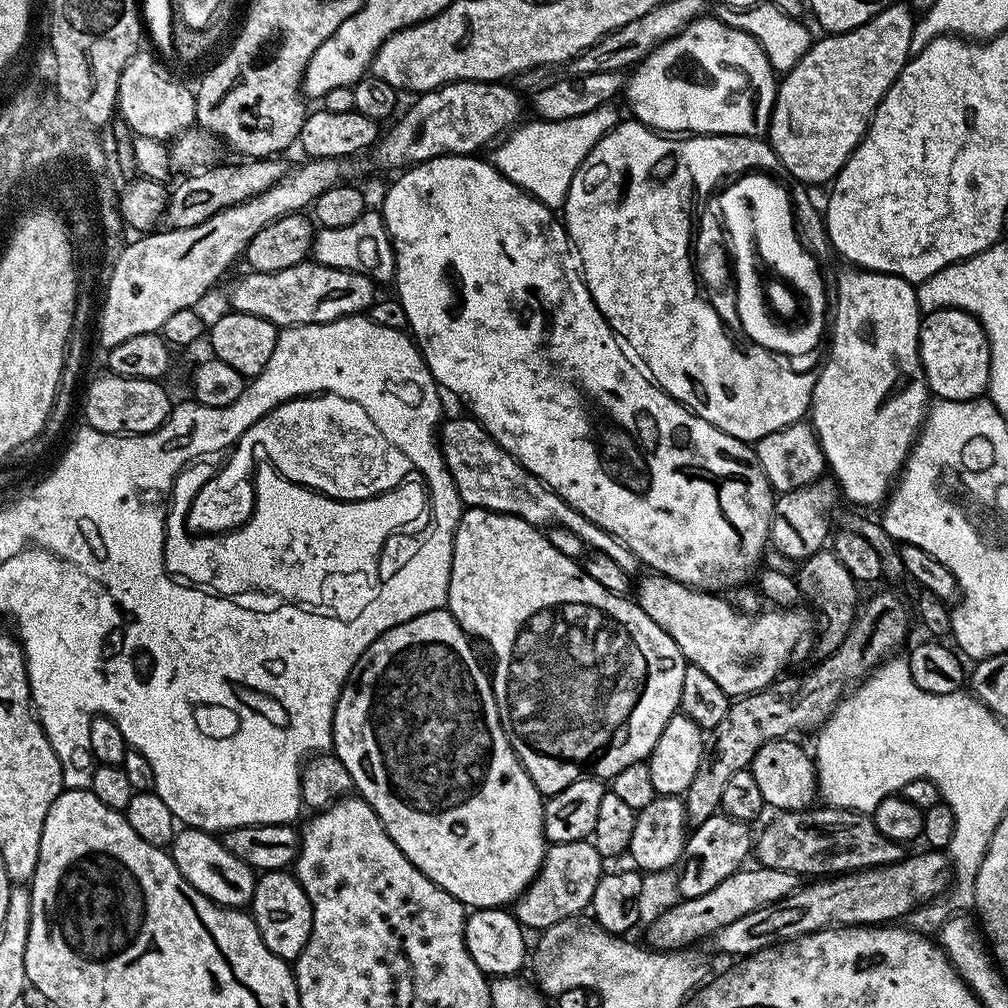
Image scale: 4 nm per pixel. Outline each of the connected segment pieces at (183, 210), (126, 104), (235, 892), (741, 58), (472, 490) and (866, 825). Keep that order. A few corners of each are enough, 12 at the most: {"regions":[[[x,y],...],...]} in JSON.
{"regions":[[[280,158],[196,172],[168,194],[168,228],[189,228],[270,190]],[[151,51],[118,78],[133,137],[171,142],[196,124],[196,93]],[[181,827],[174,866],[222,908],[251,905],[257,873],[223,839]],[[705,14],[622,96],[661,134],[763,137],[777,73]],[[475,418],[445,419],[461,505],[565,528],[622,570],[640,559],[527,472]],[[777,811],[754,860],[801,878],[897,864],[871,815]]]}

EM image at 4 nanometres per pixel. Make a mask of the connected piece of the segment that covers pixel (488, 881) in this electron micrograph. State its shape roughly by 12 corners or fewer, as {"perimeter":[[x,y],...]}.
{"perimeter":[[447,607],[358,658],[332,748],[426,878],[503,908],[545,797]]}

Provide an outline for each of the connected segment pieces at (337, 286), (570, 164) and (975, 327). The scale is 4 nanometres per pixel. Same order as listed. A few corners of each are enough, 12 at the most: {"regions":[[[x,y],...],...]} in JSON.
{"regions":[[[295,264],[232,284],[231,311],[277,329],[364,314],[377,281]],[[603,111],[521,123],[490,163],[563,209],[576,169],[605,134]],[[960,308],[920,322],[933,397],[988,391],[990,346]]]}

